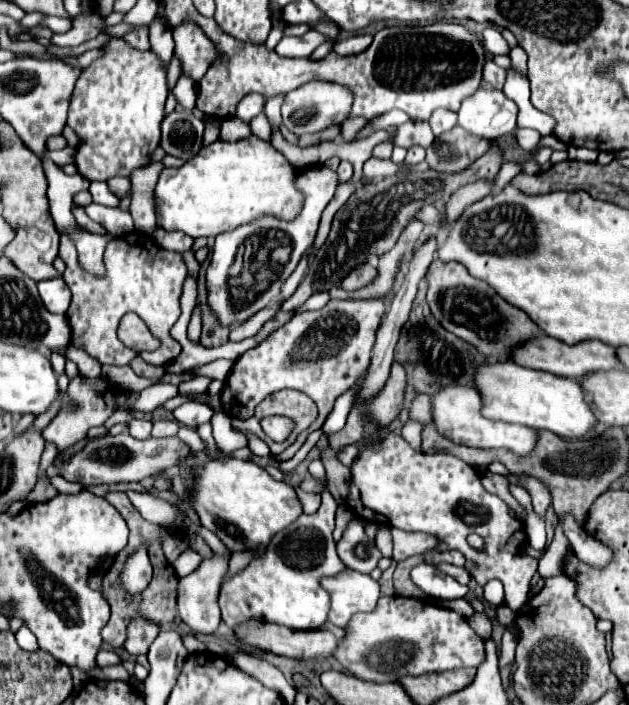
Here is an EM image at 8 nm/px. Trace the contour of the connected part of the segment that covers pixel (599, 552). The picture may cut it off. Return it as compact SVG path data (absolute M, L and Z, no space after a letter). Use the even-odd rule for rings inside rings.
M565 514L561 518L561 522L563 522L563 530L567 534L567 540L573 546L575 556L579 556L583 562L597 566L597 568L603 568L609 564L609 560L613 558L613 552L609 548L605 548L605 544L599 544L597 540L589 538L585 534L585 530L581 530L579 524L573 520L571 514Z

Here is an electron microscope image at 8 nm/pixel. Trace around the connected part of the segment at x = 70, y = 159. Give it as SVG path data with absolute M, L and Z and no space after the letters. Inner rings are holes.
M70 146L60 151L47 151L46 156L50 158L57 165L66 165L75 163L76 149Z

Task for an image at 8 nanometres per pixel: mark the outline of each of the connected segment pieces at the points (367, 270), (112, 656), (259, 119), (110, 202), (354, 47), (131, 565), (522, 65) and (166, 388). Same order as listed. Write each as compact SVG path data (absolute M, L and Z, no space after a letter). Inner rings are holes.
M365 262L365 264L361 264L361 268L355 268L353 272L349 272L349 276L345 276L345 280L341 280L341 286L345 290L357 290L357 288L369 284L375 276L377 276L375 266Z
M99 650L97 652L97 666L109 666L109 664L119 664L119 656L111 650Z
M261 112L261 116L255 116L255 118L249 122L249 128L251 128L251 132L253 132L255 136L269 140L271 124L269 124L269 120L267 120L267 116L265 116L263 112Z
M91 182L89 192L93 196L93 202L97 202L97 204L103 204L103 206L117 206L119 204L119 198L109 192L107 182Z
M355 34L355 36L349 36L349 38L343 38L343 40L337 40L333 50L337 54L359 54L363 52L369 44L373 42L373 36L371 34Z
M141 546L125 564L125 570L121 572L123 588L131 594L141 592L147 586L147 552L145 546Z
M515 46L515 48L511 48L509 56L511 56L511 68L517 74L521 74L523 78L527 78L527 56L525 56L525 52L519 46Z
M153 384L145 390L139 392L139 398L135 400L135 410L143 410L143 412L153 412L155 408L161 408L167 400L177 396L177 386L173 384Z

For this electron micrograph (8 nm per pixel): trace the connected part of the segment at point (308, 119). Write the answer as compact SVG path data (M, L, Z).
M313 80L309 84L301 84L301 88L295 88L293 92L287 94L287 98L281 106L281 116L283 116L283 124L293 134L297 134L297 136L313 134L313 132L321 132L325 128L343 124L349 118L351 104L353 104L353 94L349 92L349 88L345 88L341 84Z

